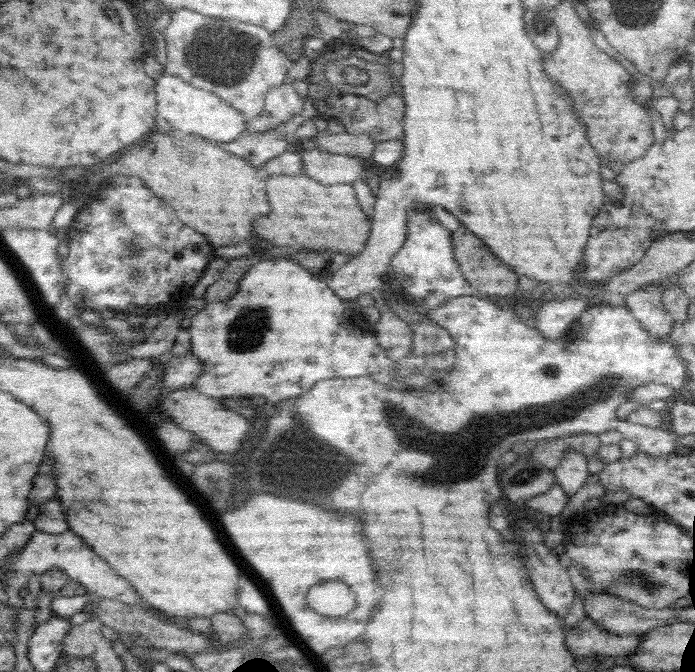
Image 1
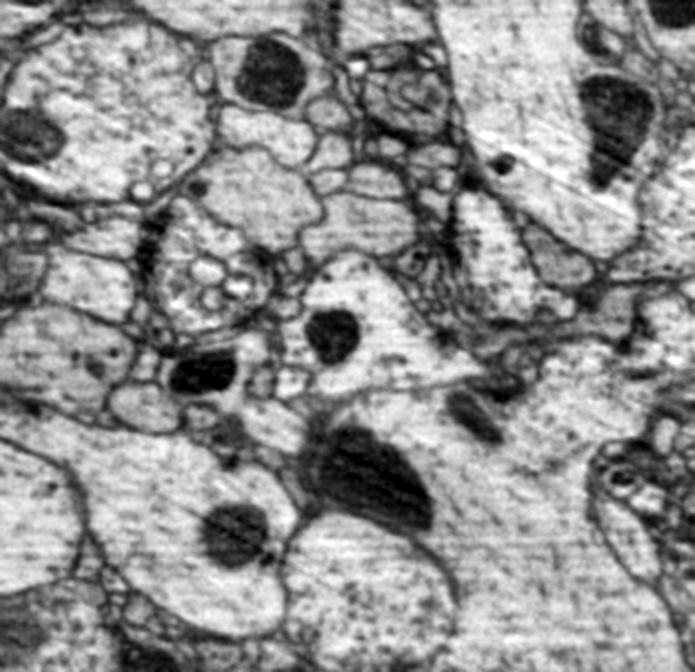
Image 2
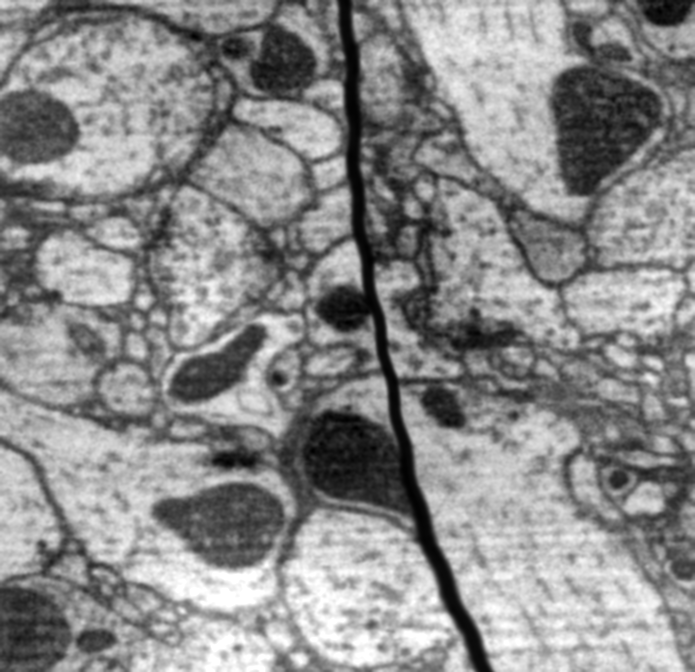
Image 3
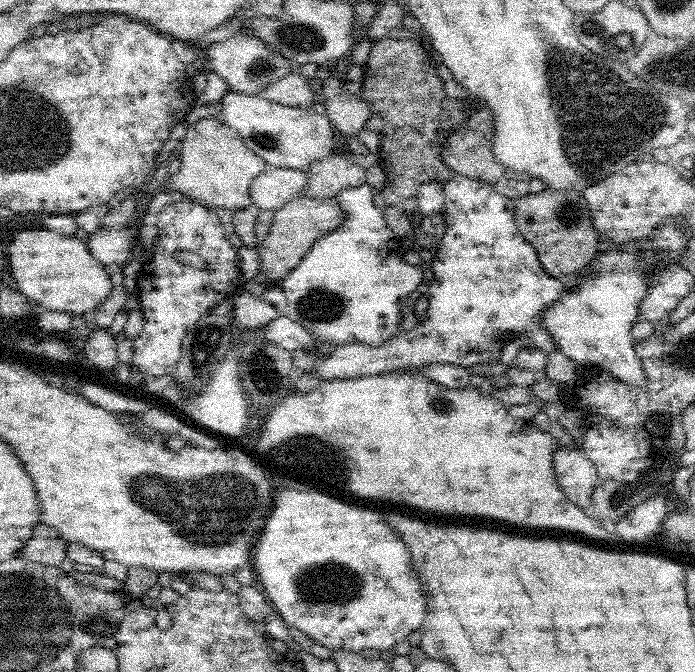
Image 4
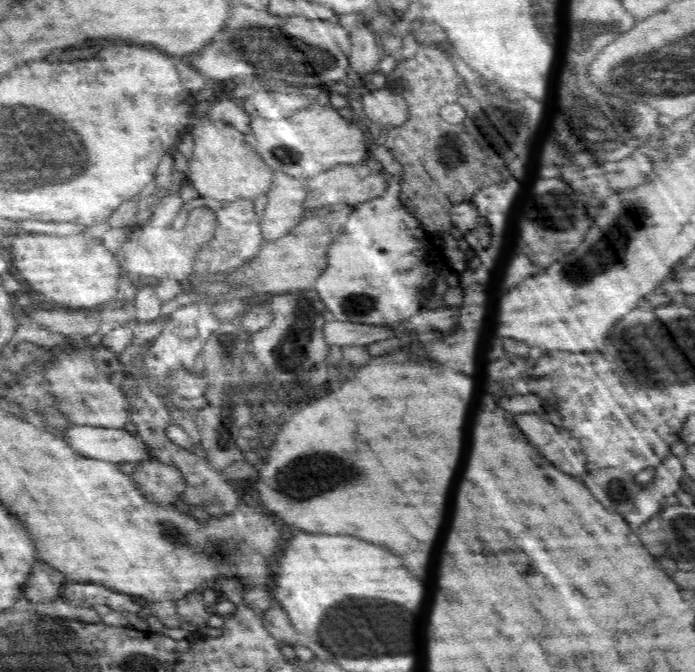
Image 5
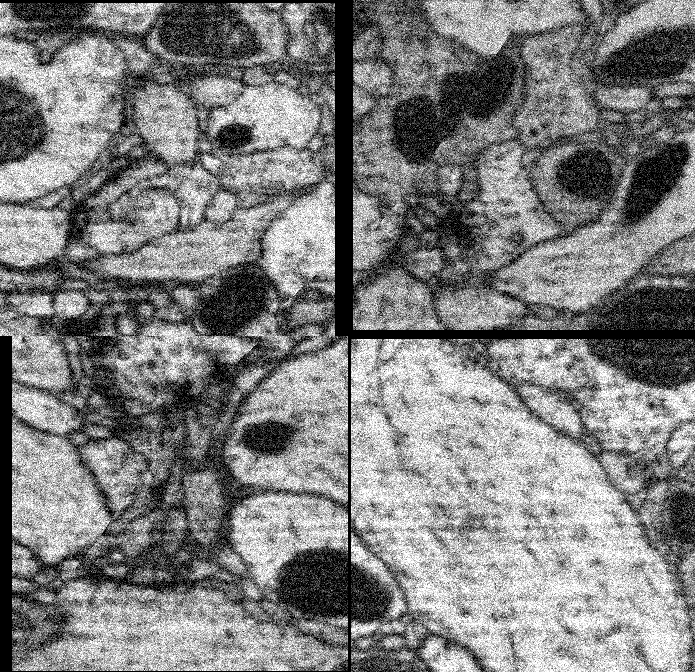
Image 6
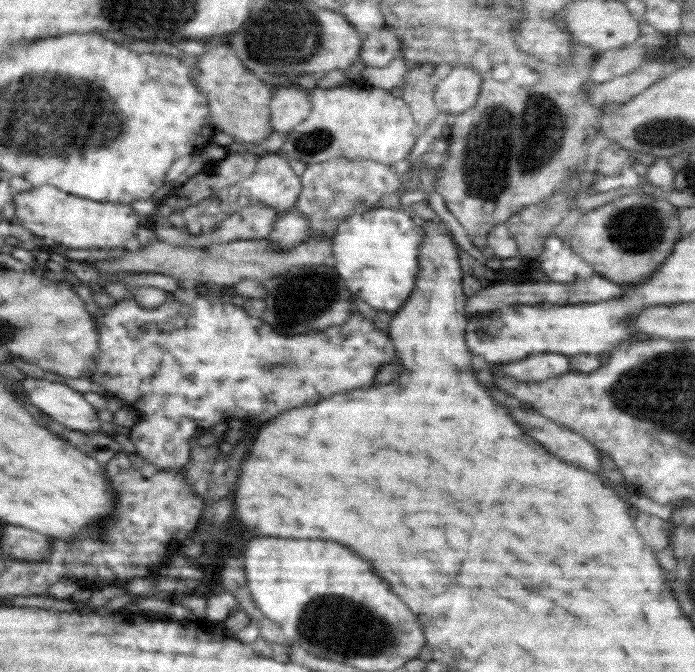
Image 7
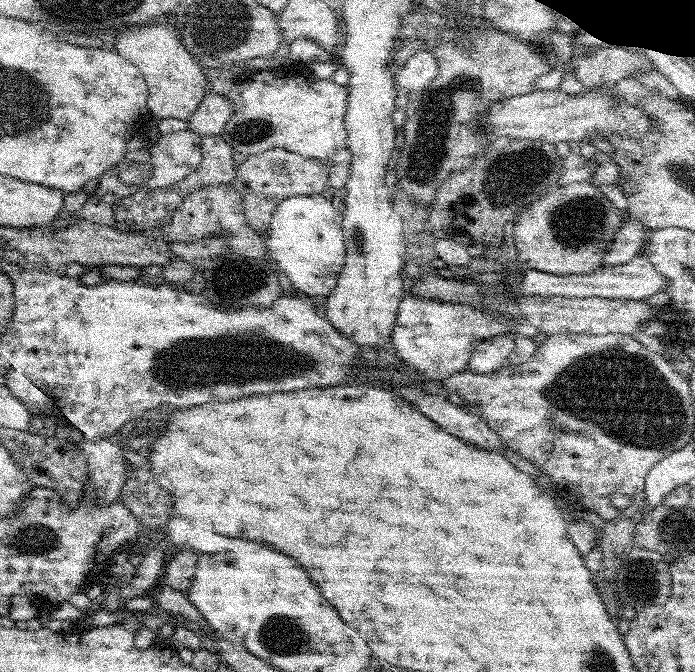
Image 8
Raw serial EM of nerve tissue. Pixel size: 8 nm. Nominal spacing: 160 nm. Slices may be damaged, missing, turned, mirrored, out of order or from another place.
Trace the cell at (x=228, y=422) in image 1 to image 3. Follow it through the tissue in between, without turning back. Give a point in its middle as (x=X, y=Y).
(x=223, y=384)

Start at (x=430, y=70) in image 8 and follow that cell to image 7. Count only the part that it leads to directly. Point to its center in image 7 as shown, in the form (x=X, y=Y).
(x=459, y=92)

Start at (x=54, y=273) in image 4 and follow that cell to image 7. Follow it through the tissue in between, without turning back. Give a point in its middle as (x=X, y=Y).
(x=48, y=211)

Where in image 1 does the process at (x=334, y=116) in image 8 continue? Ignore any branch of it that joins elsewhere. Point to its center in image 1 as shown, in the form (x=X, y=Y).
(x=188, y=109)

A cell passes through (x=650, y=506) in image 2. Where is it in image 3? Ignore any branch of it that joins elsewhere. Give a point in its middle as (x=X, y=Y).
(x=648, y=500)

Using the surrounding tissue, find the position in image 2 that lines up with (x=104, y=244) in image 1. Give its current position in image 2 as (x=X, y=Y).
(x=182, y=274)

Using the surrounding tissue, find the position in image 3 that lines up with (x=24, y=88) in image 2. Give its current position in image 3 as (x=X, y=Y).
(x=31, y=86)

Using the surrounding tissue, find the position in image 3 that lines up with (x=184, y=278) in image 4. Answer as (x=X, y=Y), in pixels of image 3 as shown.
(x=201, y=258)

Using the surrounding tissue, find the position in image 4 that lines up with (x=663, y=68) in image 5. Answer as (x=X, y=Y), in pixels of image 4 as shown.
(x=674, y=65)

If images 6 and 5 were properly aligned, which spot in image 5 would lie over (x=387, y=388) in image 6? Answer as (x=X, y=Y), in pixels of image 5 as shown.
(x=408, y=421)

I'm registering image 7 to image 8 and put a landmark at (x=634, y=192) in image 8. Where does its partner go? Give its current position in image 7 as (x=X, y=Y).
(x=694, y=189)

